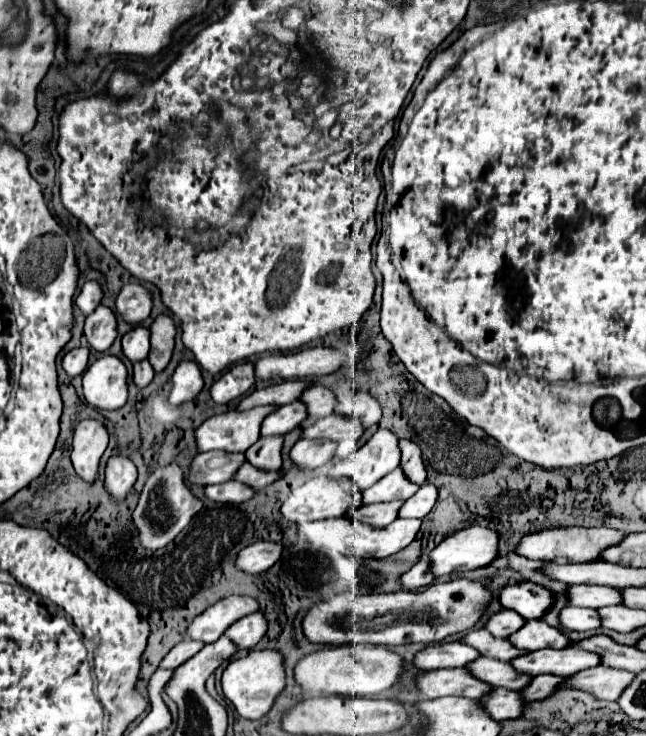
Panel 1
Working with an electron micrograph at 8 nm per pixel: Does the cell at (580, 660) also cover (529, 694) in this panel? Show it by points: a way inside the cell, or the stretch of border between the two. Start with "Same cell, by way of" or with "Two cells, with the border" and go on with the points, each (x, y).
Two cells, with the border (533, 678), (543, 674), (566, 676), (569, 678)

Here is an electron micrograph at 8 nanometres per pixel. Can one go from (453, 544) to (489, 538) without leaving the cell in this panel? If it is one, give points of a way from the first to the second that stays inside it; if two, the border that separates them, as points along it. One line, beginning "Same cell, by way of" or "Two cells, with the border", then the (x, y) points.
Same cell, by way of (471, 545)

